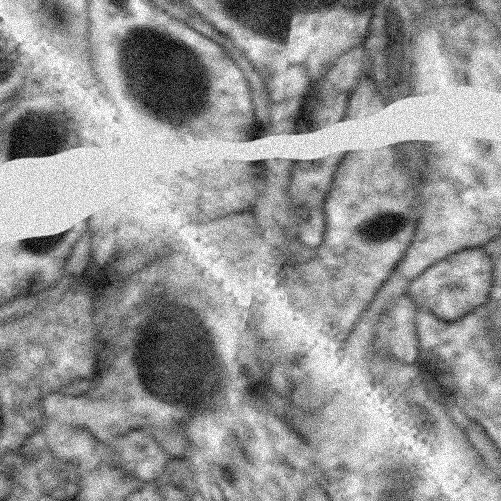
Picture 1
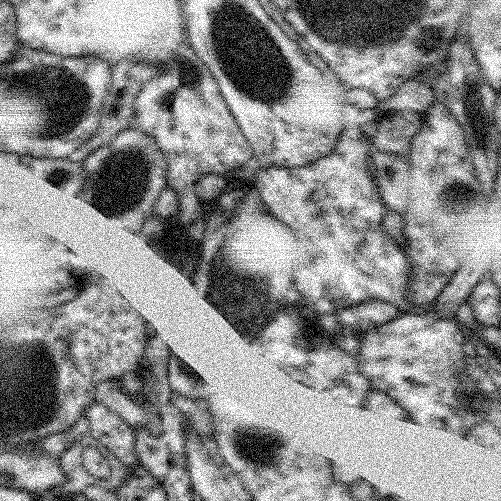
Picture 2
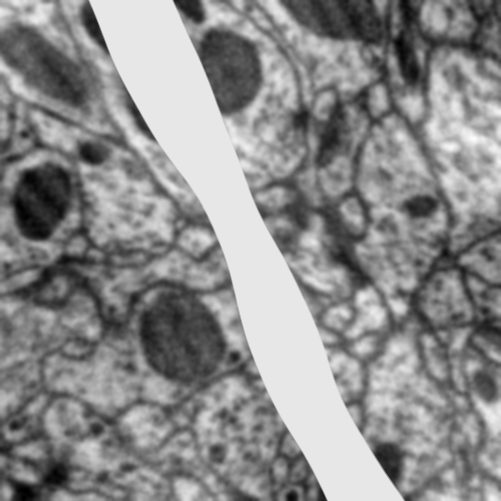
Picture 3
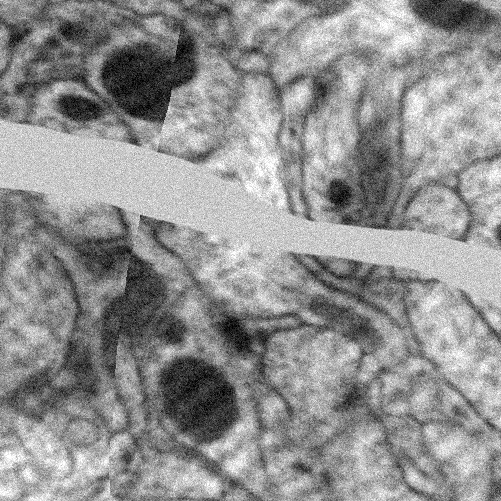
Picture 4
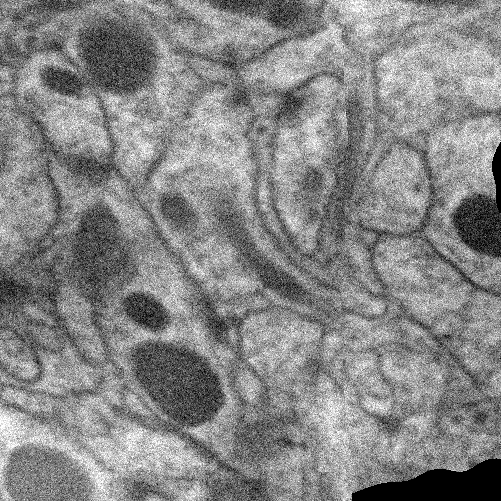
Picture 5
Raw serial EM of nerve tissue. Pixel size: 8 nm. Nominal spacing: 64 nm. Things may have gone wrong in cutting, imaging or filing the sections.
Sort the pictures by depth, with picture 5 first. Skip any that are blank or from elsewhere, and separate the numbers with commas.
5, 4, 2, 1, 3

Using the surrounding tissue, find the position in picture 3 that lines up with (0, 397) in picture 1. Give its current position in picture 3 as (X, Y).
(3, 361)

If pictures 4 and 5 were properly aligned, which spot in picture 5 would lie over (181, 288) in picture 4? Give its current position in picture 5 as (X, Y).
(154, 261)

